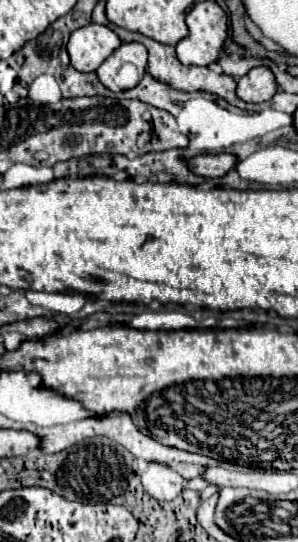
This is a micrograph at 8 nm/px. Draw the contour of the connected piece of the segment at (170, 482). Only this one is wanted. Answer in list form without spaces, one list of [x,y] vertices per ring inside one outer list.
[[[151,462],[147,470],[141,476],[145,490],[155,498],[155,500],[173,500],[175,496],[181,494],[185,480],[167,464],[161,462]]]

